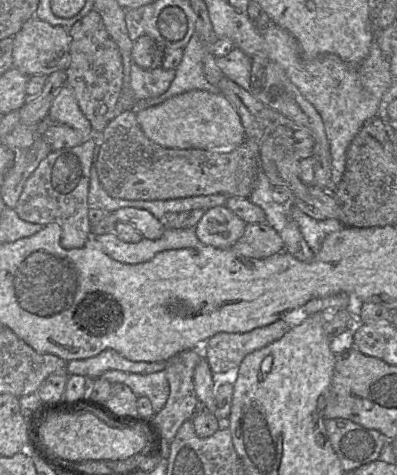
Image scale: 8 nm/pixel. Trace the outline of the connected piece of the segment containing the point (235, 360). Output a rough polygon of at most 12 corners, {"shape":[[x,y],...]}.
{"shape":[[294,314],[244,333],[219,332],[202,356],[214,374],[300,323]]}

